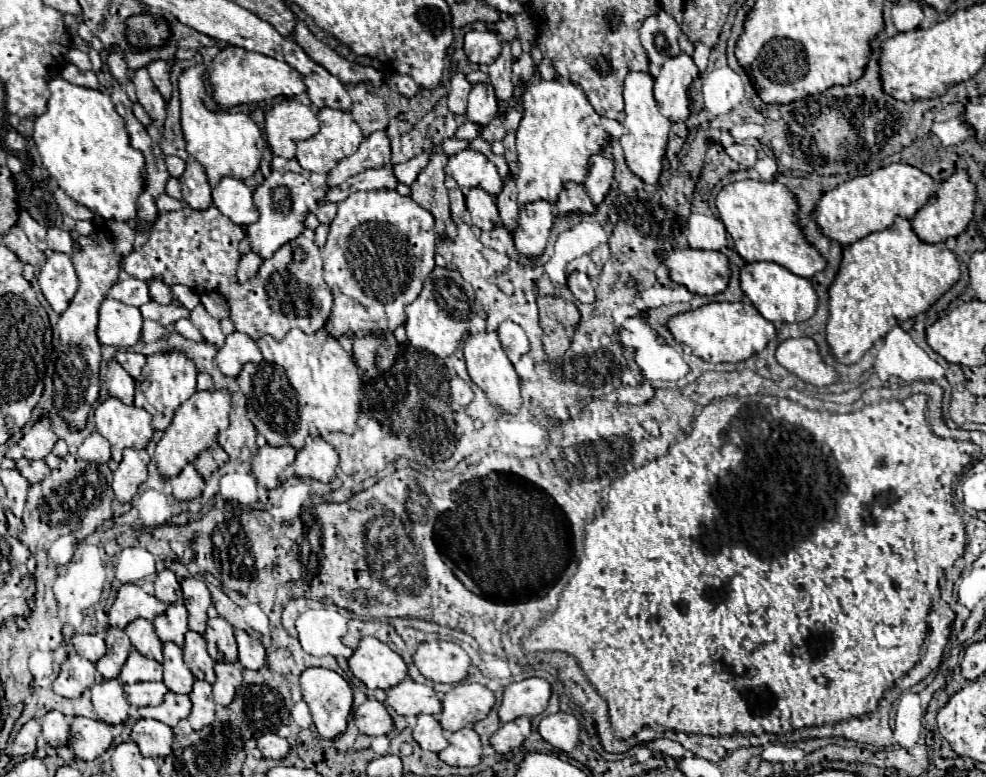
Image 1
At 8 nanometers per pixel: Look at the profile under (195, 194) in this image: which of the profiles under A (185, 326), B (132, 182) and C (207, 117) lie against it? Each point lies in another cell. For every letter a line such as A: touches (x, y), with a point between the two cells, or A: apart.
A: apart
B: apart
C: touches (204, 171)

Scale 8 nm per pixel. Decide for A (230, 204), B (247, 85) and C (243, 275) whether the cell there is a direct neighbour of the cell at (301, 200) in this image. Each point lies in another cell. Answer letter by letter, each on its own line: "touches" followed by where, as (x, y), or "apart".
A: touches (257, 209)
B: apart
C: touches (257, 254)

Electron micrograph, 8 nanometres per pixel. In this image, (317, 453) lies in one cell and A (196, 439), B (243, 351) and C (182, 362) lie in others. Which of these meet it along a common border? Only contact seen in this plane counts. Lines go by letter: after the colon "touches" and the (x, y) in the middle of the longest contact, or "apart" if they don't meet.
A: apart
B: apart
C: apart

